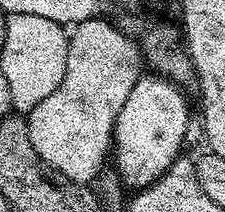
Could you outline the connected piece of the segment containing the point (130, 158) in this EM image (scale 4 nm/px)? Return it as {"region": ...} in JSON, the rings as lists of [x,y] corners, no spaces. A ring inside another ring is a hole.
{"region":[[[144,74],[127,95],[125,105],[113,126],[114,158],[120,180],[131,190],[153,184],[181,155],[184,135],[188,132],[188,104],[181,85],[167,76]],[[148,75],[148,76],[147,76]]]}

